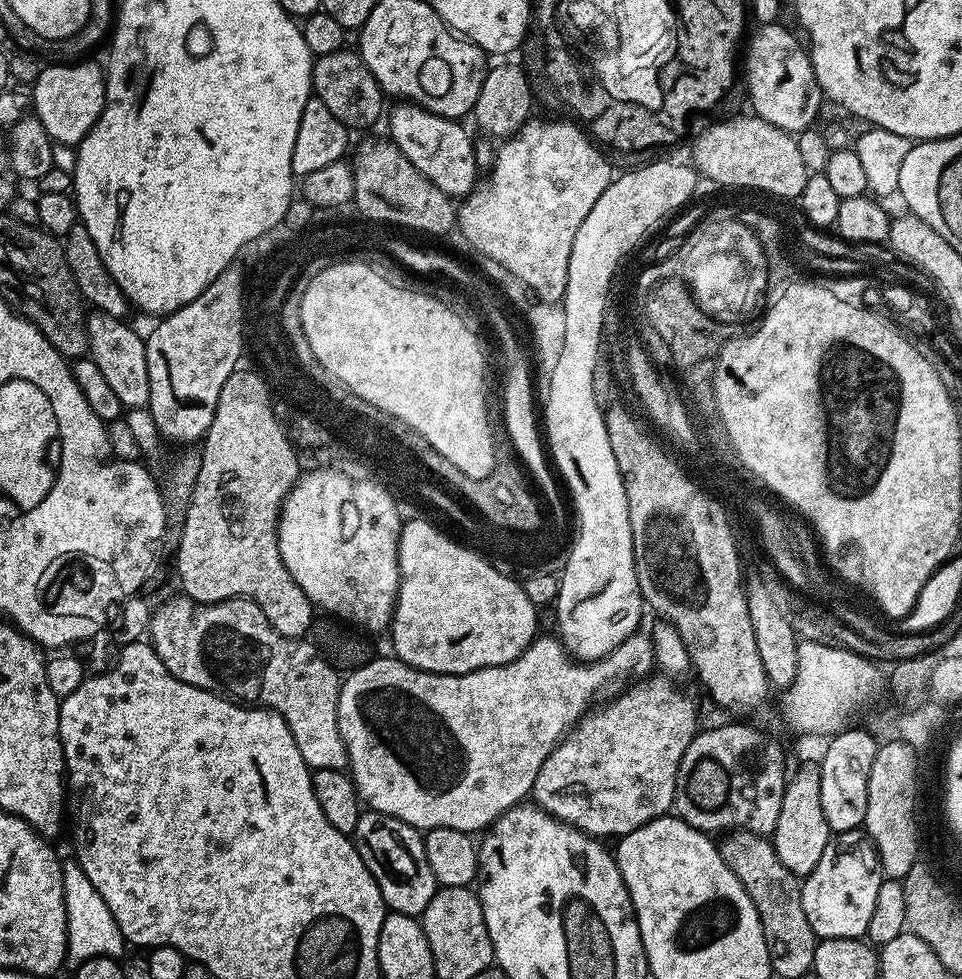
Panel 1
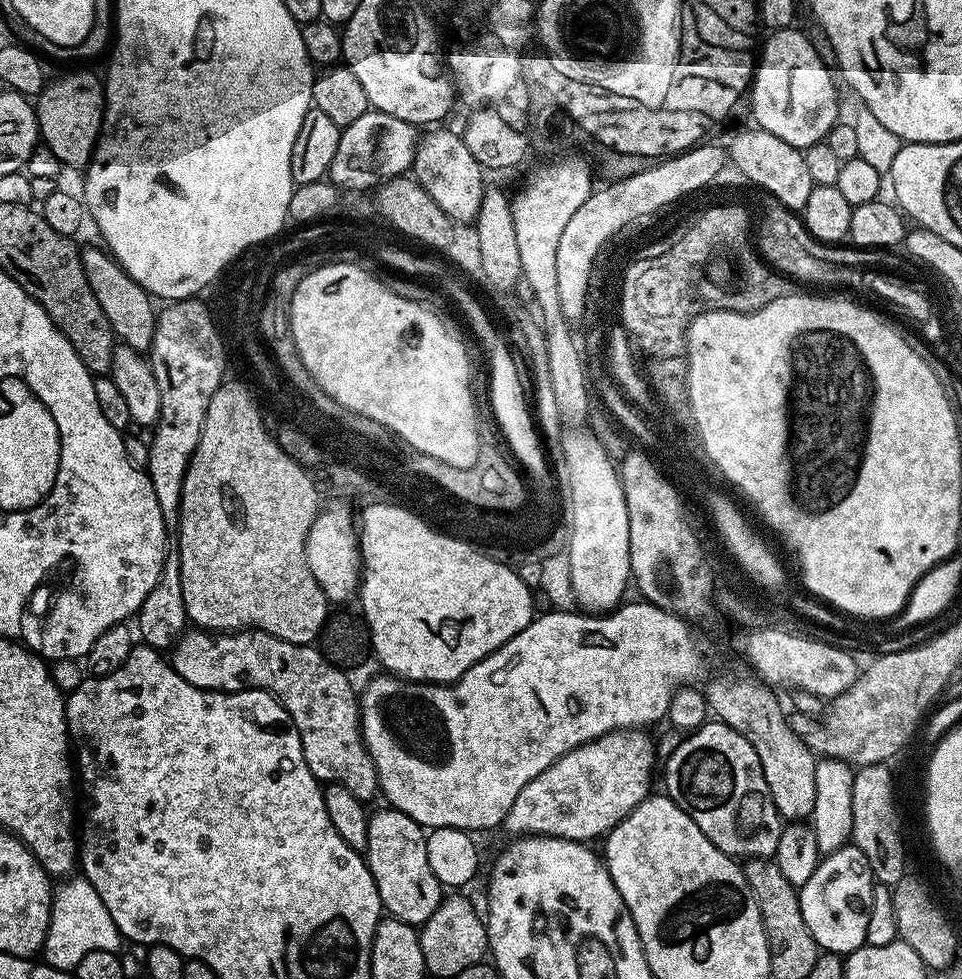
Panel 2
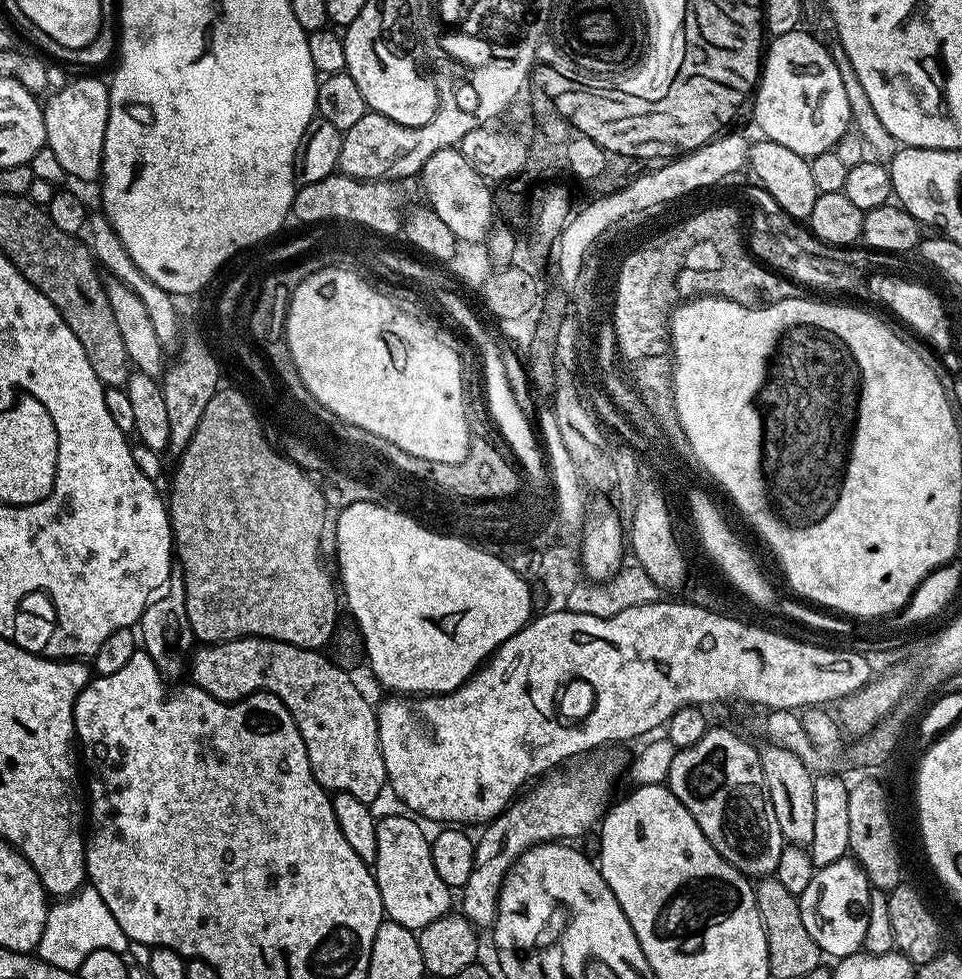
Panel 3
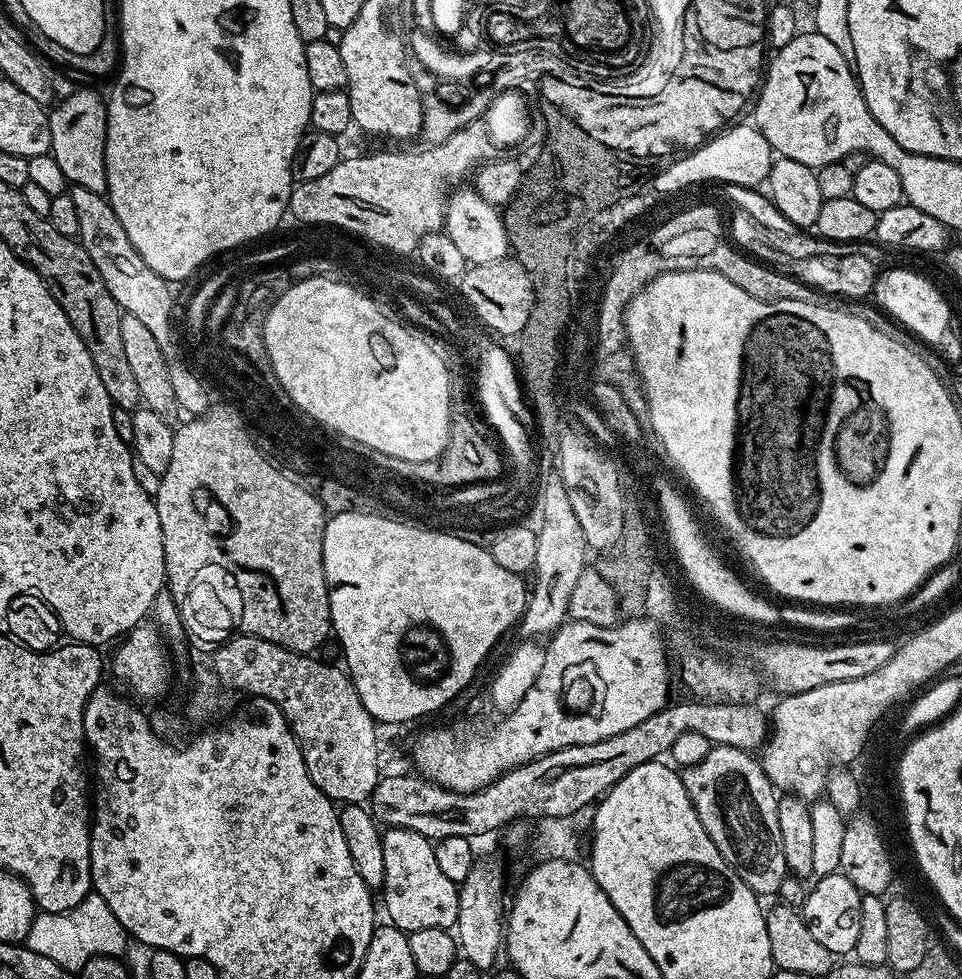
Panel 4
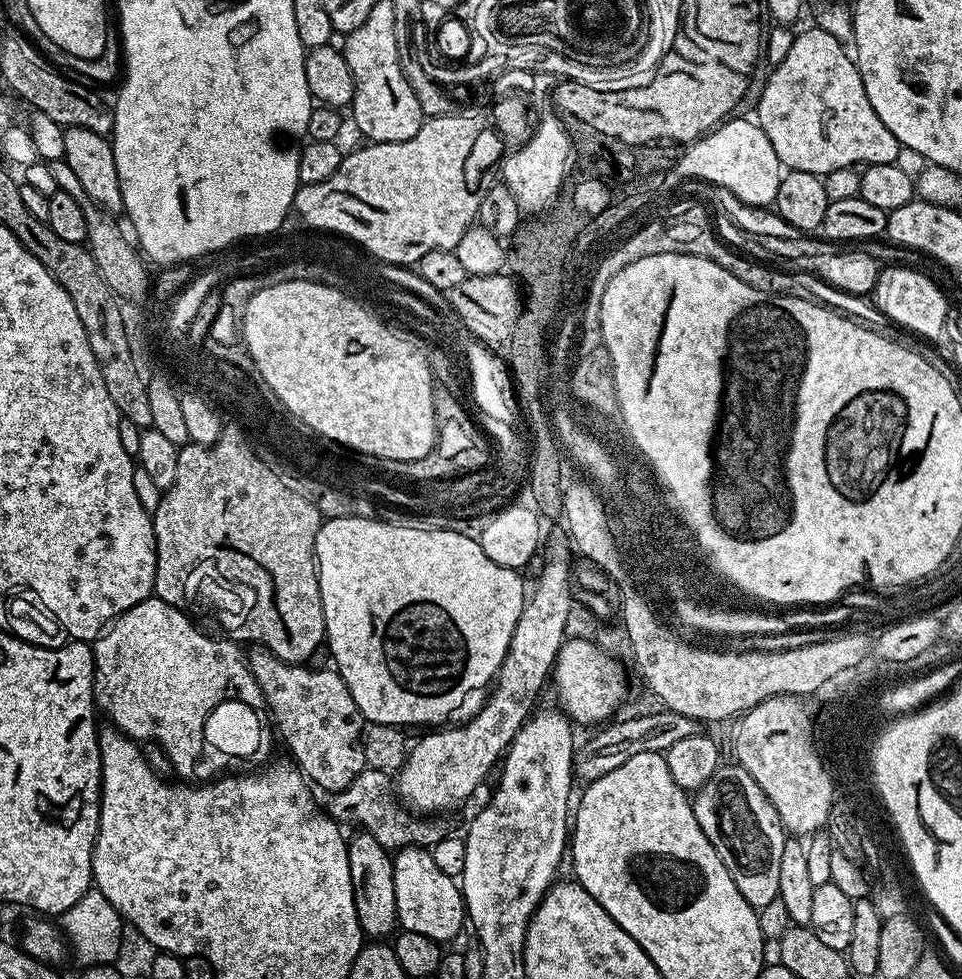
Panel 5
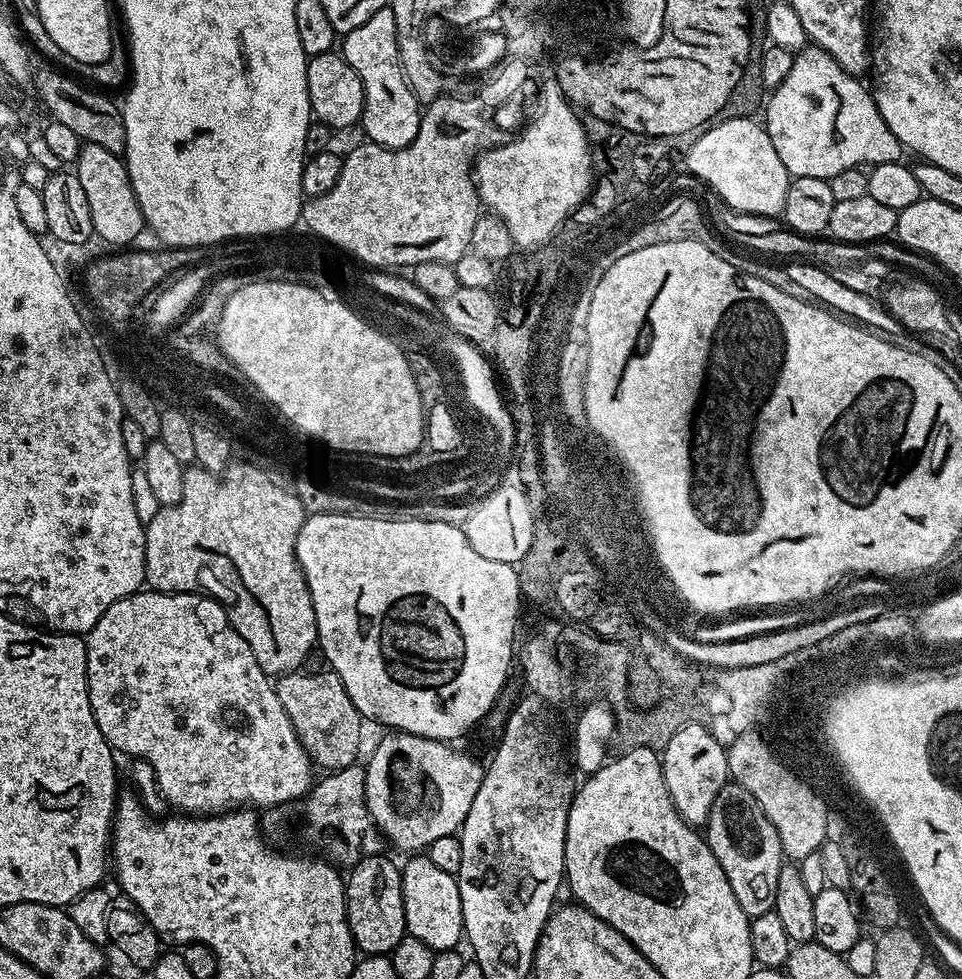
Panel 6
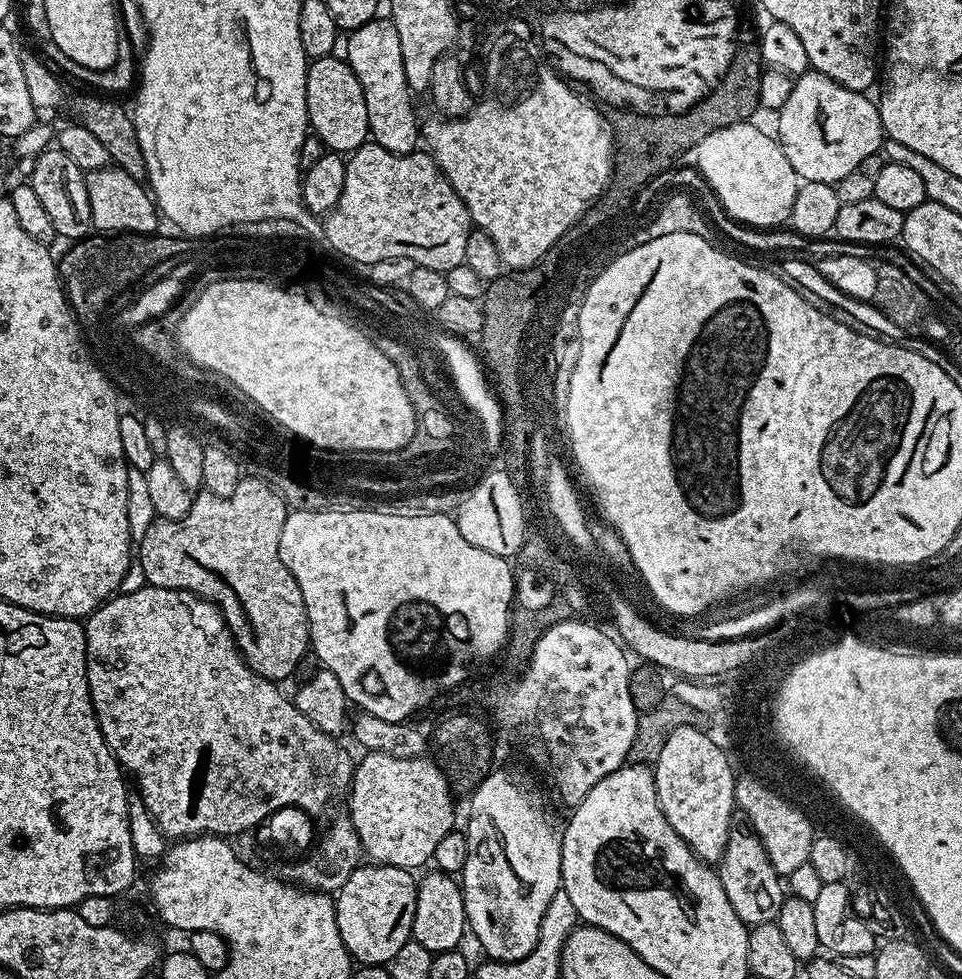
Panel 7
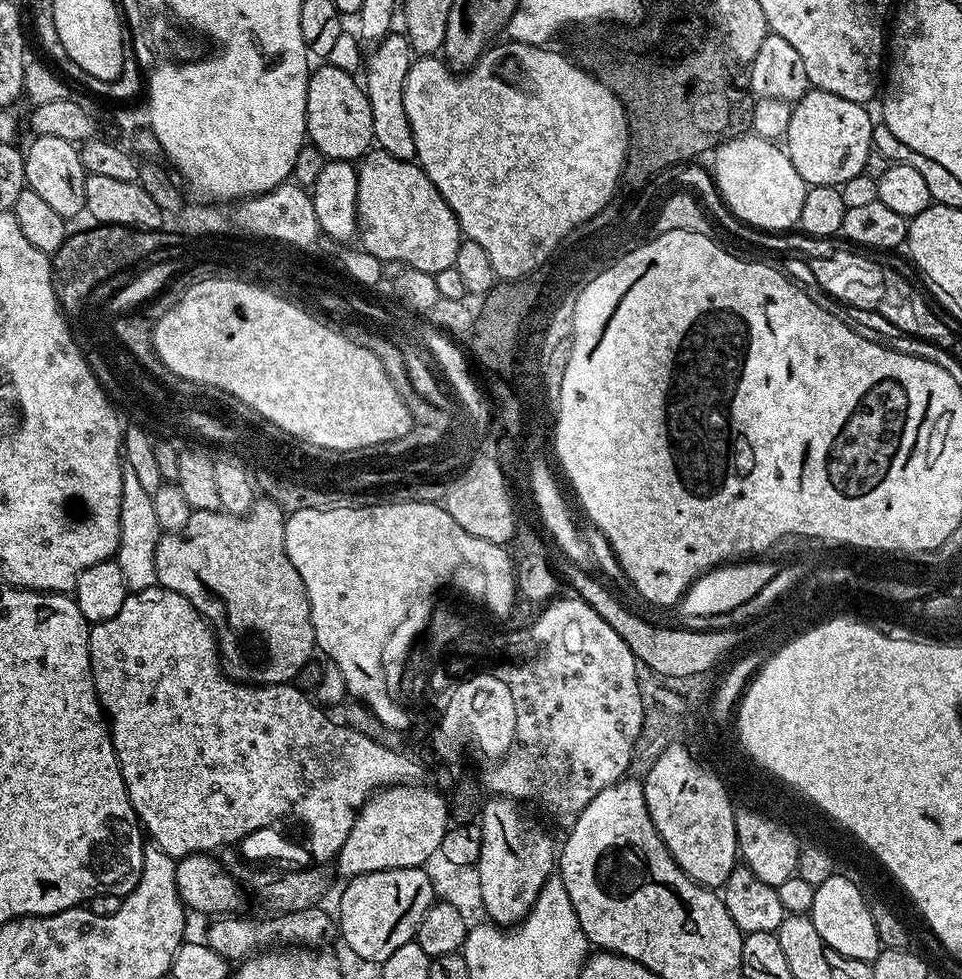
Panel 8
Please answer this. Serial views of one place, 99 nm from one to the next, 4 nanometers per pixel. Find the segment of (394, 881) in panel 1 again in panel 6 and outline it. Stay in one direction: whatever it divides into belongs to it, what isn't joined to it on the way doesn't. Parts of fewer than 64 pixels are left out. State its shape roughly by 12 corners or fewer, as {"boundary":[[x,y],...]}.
{"boundary":[[426,854],[403,861],[407,935],[435,953],[464,936],[455,876]]}

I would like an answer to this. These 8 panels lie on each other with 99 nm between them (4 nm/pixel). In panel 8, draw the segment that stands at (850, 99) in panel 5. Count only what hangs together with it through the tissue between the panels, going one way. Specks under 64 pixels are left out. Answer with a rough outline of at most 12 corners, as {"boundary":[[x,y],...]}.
{"boundary":[[809,90],[786,151],[805,184],[839,186],[872,143],[865,105]]}

